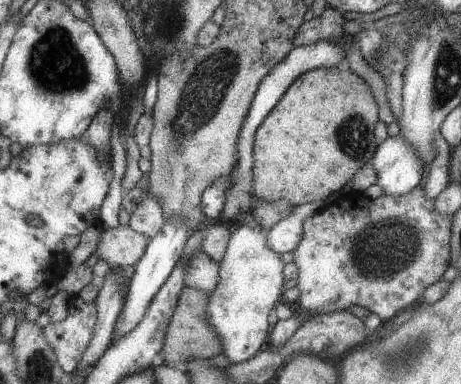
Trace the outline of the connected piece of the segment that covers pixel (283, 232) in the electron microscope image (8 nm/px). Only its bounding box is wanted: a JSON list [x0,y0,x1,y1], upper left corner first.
[267,200,326,254]

